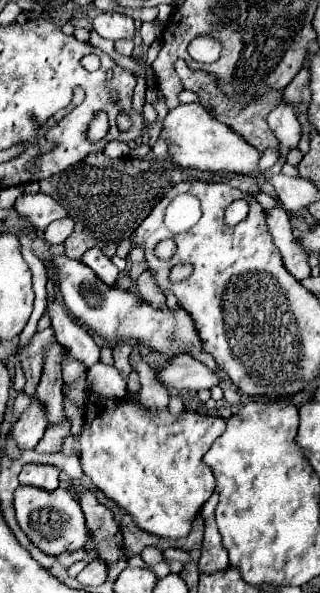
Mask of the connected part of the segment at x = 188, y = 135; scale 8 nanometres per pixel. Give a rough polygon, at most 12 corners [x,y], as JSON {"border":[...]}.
{"border":[[200,103],[164,119],[170,155],[200,171],[262,175],[262,151]]}

